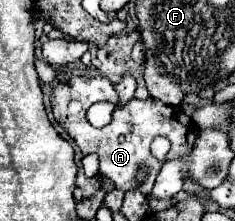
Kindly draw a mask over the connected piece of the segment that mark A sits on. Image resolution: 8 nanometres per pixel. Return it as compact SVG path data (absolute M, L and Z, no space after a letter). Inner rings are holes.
M73 76L53 88L51 104L53 104L53 116L63 126L63 130L77 142L83 156L85 154L97 154L99 156L99 172L105 174L115 188L129 192L133 188L139 188L143 194L151 192L151 186L161 170L161 162L151 156L149 144L155 136L167 136L171 140L169 160L177 160L181 156L189 156L195 142L195 122L181 112L181 108L169 108L167 104L161 104L159 100L131 100L123 108L113 110L113 118L107 126L95 128L87 122L85 112L91 104L97 100L117 104L117 92L113 84L103 76ZM145 170L145 180L139 182L137 174Z

